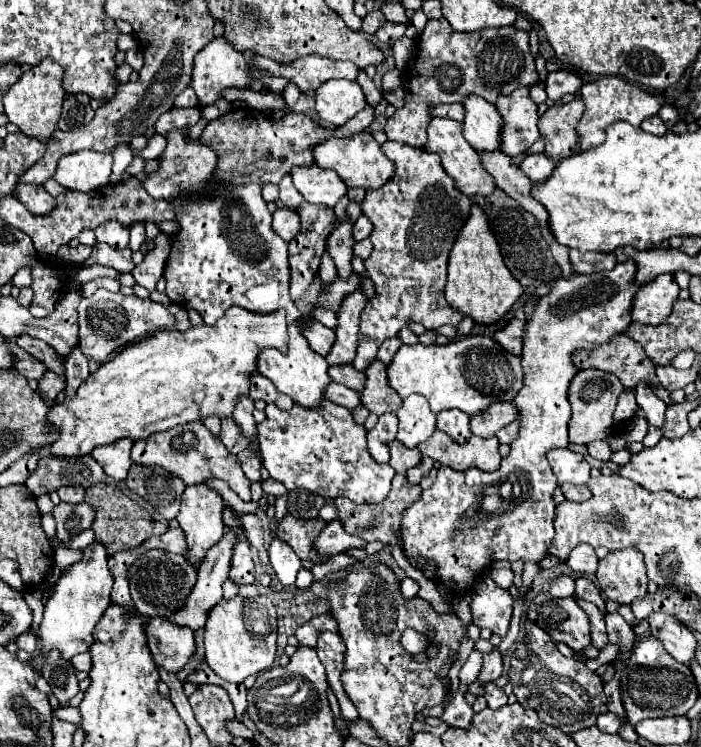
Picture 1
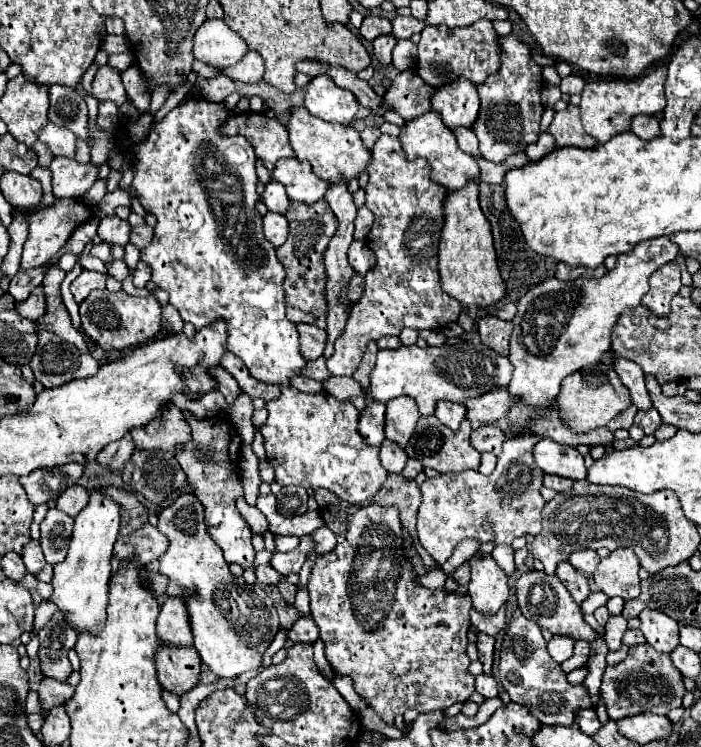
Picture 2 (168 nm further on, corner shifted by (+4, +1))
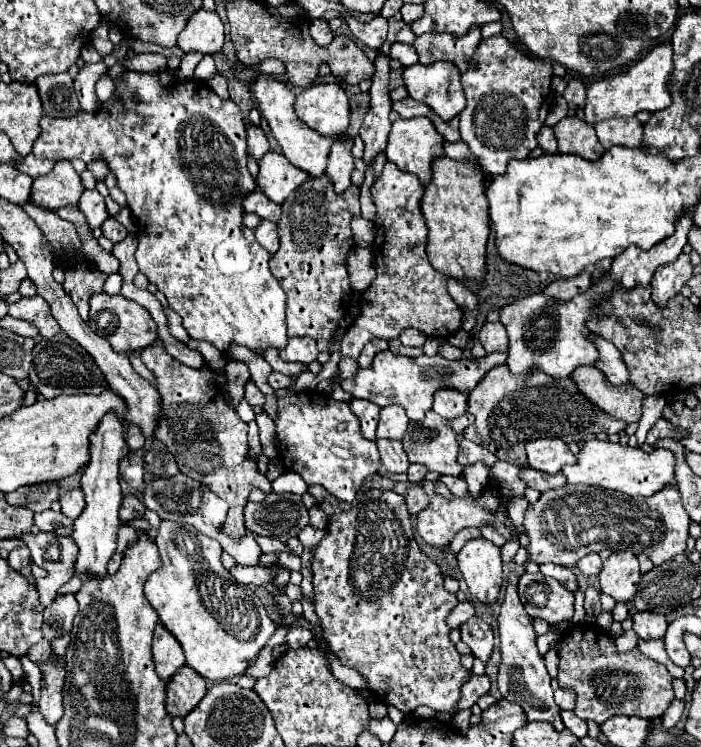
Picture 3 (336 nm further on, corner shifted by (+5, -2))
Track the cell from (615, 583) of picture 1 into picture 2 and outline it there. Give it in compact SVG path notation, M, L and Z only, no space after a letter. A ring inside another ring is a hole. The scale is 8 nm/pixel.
M618 548L610 556L602 558L594 582L606 596L620 596L632 600L640 594L640 562L632 548Z

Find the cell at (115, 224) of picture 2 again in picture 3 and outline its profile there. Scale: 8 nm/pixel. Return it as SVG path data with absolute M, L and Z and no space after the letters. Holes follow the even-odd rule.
M109 217L109 219L101 225L101 229L103 229L103 235L105 235L107 239L111 239L113 243L117 243L117 241L121 241L121 239L127 237L127 229L125 229L121 223L117 223L113 217Z

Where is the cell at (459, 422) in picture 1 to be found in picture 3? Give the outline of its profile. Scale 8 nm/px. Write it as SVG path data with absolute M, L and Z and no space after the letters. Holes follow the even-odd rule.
M437 389L433 395L433 411L437 411L443 419L453 419L467 411L467 393L457 389Z

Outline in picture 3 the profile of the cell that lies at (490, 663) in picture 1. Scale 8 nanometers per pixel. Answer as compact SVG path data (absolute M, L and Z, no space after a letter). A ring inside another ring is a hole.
M471 617L461 625L461 641L471 647L473 655L483 663L489 661L493 651L493 629L479 617Z

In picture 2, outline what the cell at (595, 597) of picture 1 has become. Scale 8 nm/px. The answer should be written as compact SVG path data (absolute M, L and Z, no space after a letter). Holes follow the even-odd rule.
M562 562L558 566L558 578L560 582L568 588L568 592L572 592L572 598L582 604L588 596L590 596L590 586L588 586L588 578L578 572L576 568L572 568L570 562Z

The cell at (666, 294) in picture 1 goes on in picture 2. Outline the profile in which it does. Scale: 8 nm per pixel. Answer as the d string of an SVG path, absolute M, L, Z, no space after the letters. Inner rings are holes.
M676 262L658 268L658 272L650 276L650 290L642 298L642 306L656 316L666 316L670 312L670 300L678 294L680 286L680 268Z

